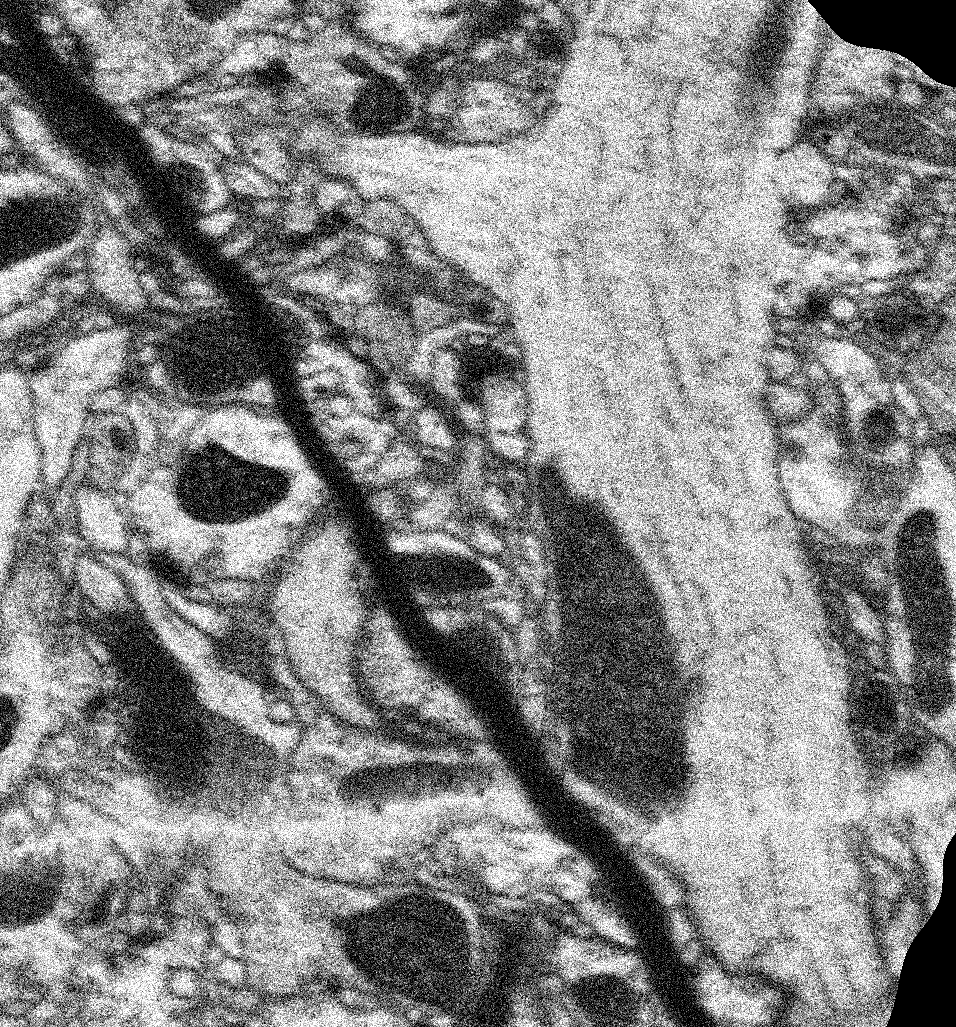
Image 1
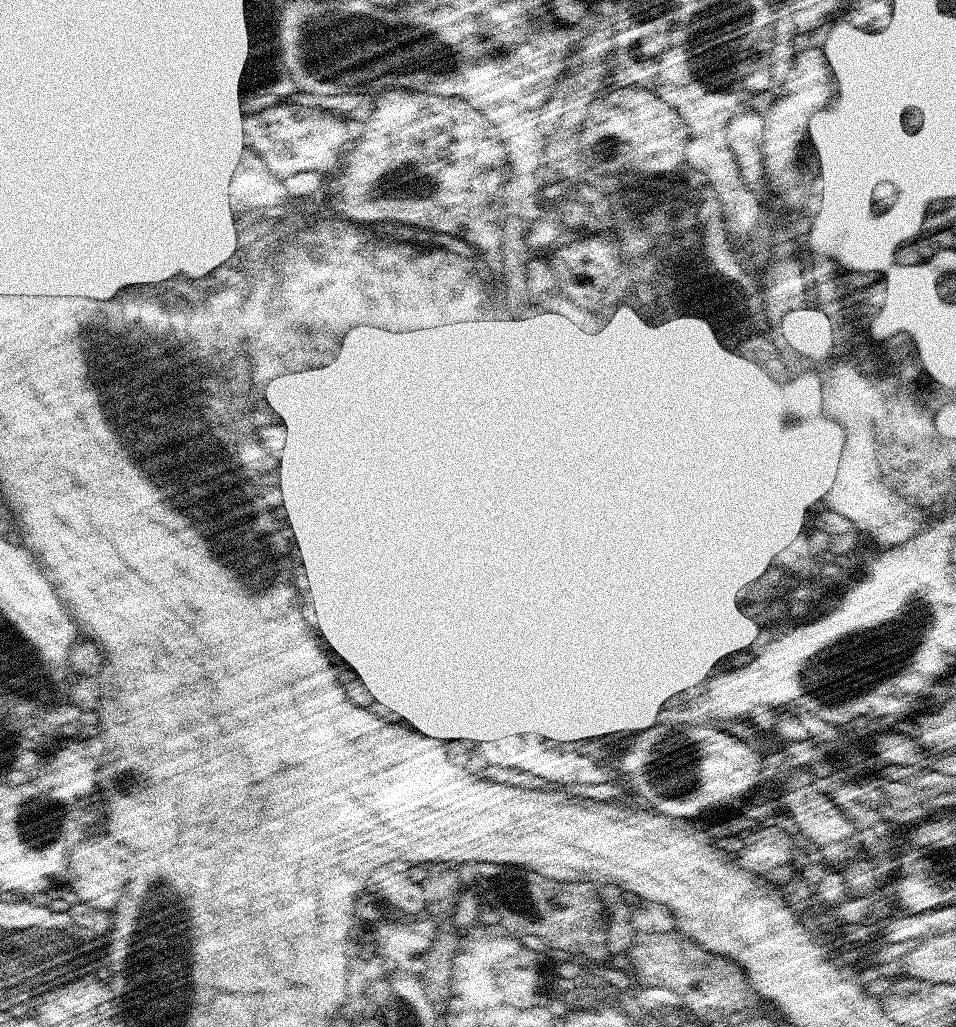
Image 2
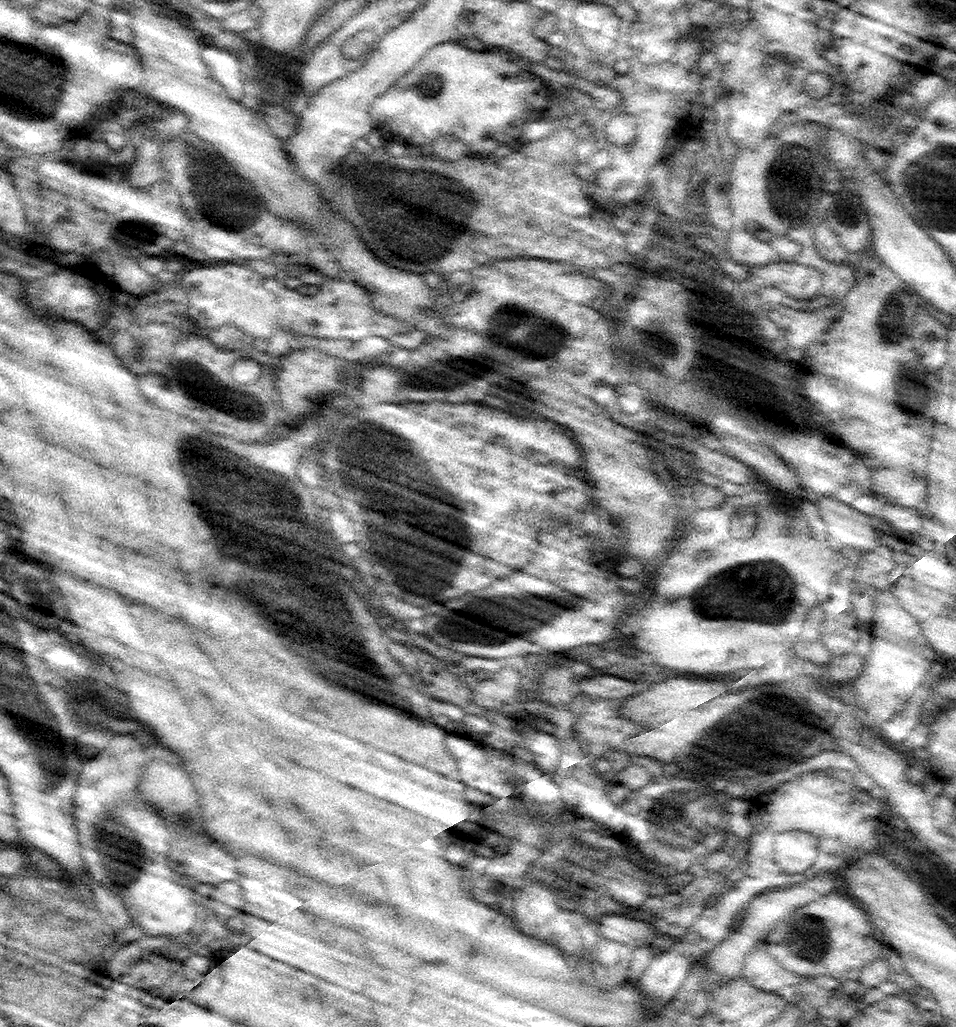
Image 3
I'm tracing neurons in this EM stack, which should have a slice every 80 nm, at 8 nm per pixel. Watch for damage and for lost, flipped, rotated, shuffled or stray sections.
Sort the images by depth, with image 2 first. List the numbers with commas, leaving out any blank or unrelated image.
2, 1, 3

